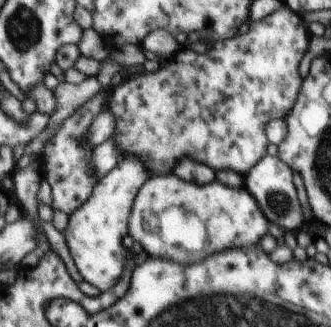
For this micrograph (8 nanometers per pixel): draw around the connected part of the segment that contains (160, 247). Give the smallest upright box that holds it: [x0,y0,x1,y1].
[129,174,267,263]

